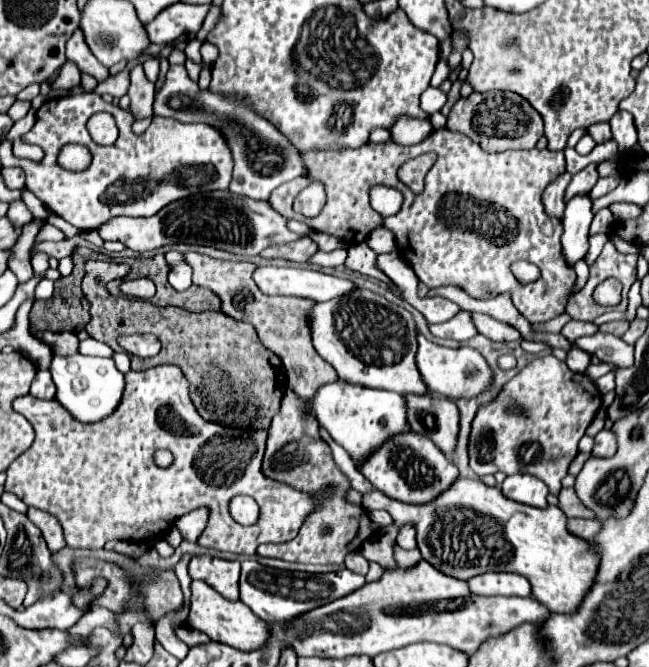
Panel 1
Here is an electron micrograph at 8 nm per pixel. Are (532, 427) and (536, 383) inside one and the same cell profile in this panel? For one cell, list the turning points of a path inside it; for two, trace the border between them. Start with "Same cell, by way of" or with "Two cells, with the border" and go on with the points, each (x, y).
Same cell, by way of (533, 406)

